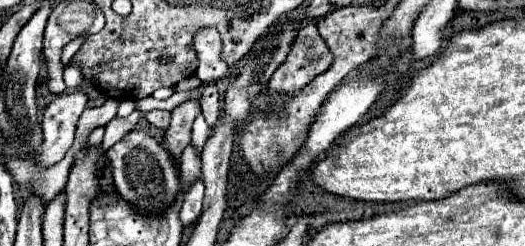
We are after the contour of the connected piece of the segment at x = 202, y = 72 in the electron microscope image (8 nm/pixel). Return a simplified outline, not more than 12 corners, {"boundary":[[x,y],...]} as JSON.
{"boundary":[[200,29],[196,77],[216,81],[230,65],[222,59],[222,39],[212,29]]}

